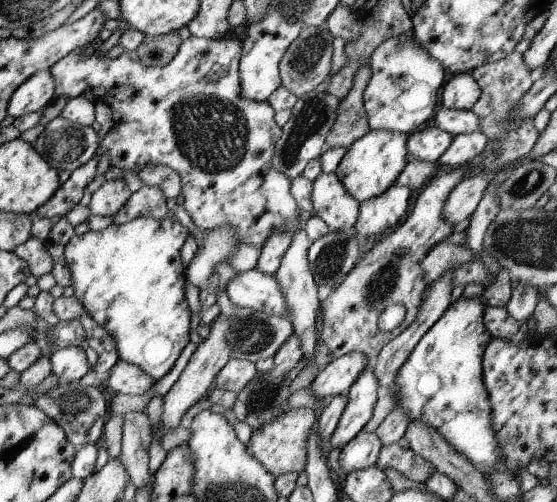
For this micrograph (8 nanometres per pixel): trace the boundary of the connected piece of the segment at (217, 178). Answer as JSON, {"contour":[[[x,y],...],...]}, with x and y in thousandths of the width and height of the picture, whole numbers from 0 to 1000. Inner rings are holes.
{"contour":[[[418,66],[390,78],[341,72],[323,86],[309,120],[289,133],[259,131],[248,120],[242,102],[223,100],[205,124],[187,124],[201,118],[192,108],[180,112],[180,92],[185,84],[176,76],[169,82],[174,92],[165,108],[151,108],[147,94],[135,96],[88,135],[86,143],[97,165],[95,187],[97,195],[113,191],[124,197],[151,183],[163,183],[167,195],[176,195],[180,187],[172,187],[172,175],[176,167],[183,167],[187,187],[180,191],[180,203],[190,203],[197,211],[205,251],[183,271],[163,315],[136,333],[122,357],[101,376],[90,398],[63,418],[63,434],[115,432],[118,422],[126,422],[147,394],[147,378],[169,355],[176,311],[190,303],[197,315],[196,331],[208,331],[219,343],[244,347],[259,333],[280,329],[302,333],[316,343],[323,355],[330,418],[346,446],[363,458],[409,448],[427,454],[429,482],[469,492],[496,454],[513,450],[508,456],[528,466],[533,454],[542,450],[546,430],[521,386],[521,357],[494,341],[487,329],[492,285],[506,257],[488,237],[494,223],[479,201],[440,197],[429,185],[433,82]],[[176,147],[183,147],[187,163],[172,159]]]}

